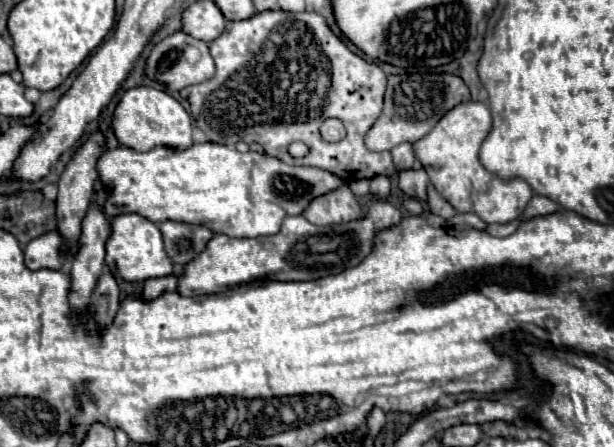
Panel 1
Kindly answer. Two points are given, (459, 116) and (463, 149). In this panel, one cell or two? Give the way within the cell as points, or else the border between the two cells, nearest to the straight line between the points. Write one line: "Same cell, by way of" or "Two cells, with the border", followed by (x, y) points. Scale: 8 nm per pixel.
Same cell, by way of (465, 133)

